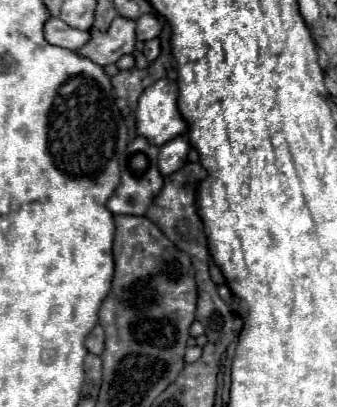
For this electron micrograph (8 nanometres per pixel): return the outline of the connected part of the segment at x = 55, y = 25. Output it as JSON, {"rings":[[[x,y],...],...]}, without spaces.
{"rings":[[[50,18],[44,26],[44,36],[50,44],[68,48],[68,50],[80,50],[90,40],[90,30],[76,30],[70,28],[60,18]]]}

